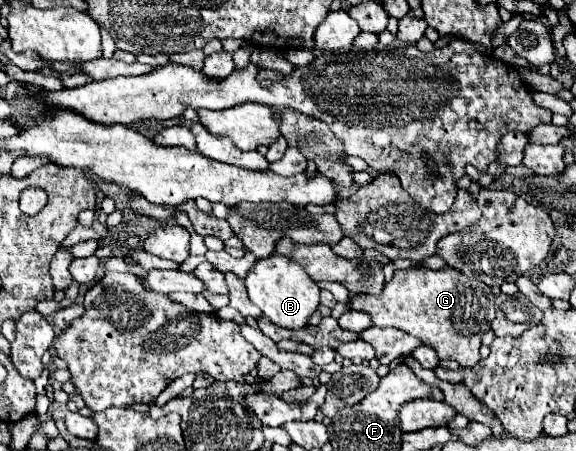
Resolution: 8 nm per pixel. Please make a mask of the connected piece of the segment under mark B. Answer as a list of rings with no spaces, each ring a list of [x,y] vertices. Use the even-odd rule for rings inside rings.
[[[273,254],[265,260],[257,260],[255,268],[249,272],[249,276],[245,278],[247,284],[247,292],[251,302],[279,328],[297,332],[303,330],[309,324],[309,318],[313,316],[313,312],[319,306],[319,288],[317,284],[299,270],[297,264],[293,264],[293,260],[287,260],[285,256]]]

